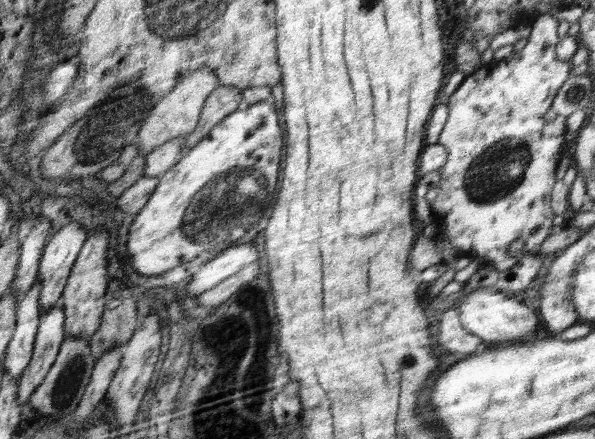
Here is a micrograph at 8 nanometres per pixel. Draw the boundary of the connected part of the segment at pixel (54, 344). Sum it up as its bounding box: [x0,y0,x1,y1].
[17,302,66,402]

